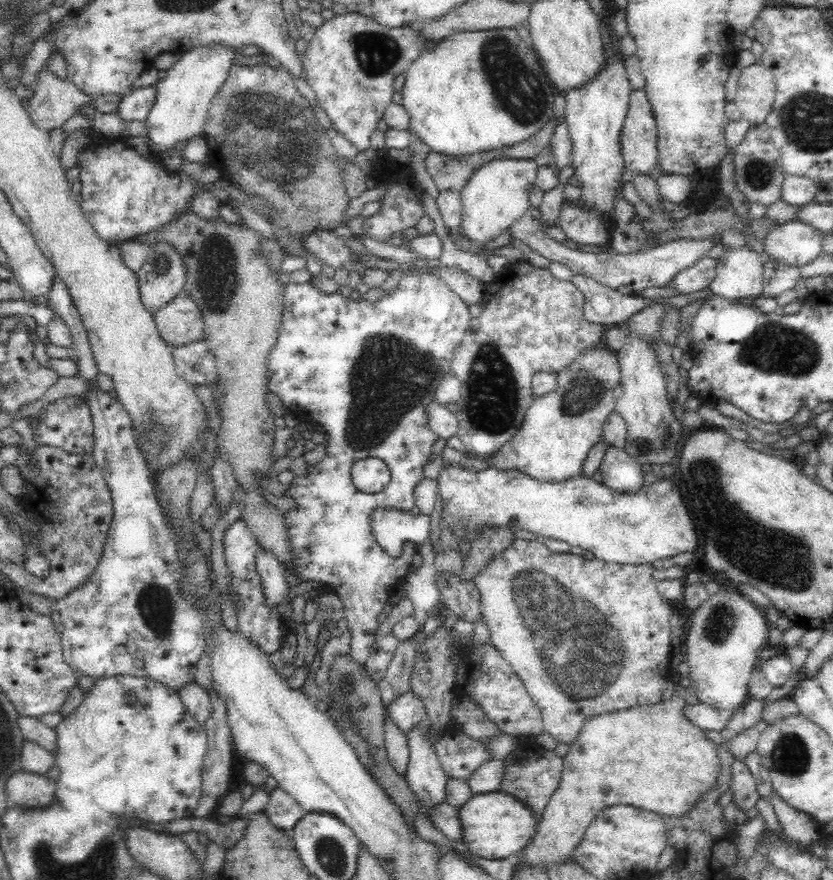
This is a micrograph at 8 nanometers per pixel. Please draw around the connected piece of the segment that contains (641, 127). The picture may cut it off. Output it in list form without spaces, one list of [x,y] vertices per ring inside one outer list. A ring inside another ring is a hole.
[[[633,90],[621,130],[621,149],[627,178],[638,173],[655,179],[662,173],[657,142],[657,122],[647,95],[645,91]]]

